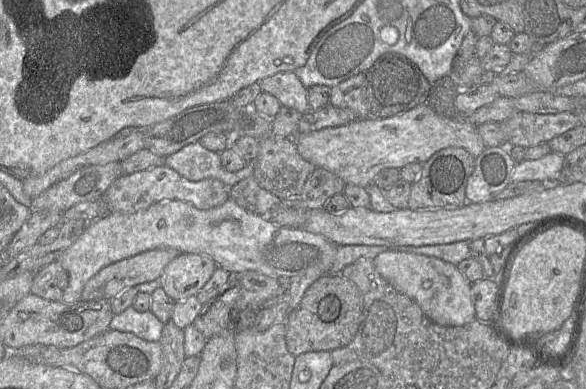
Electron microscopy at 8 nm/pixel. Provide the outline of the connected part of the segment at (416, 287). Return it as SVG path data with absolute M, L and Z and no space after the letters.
M389 249L373 259L376 271L399 293L418 304L432 322L441 326L462 326L476 318L471 283L457 265L436 257Z

